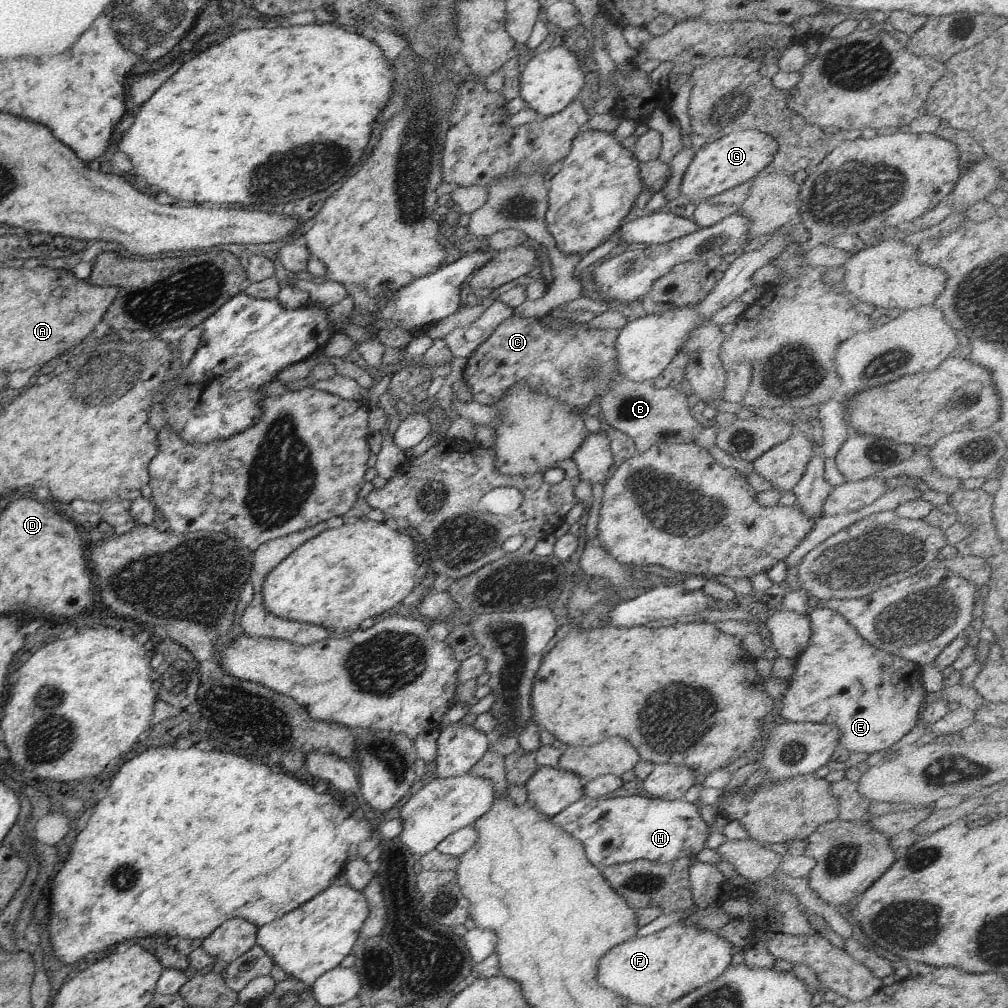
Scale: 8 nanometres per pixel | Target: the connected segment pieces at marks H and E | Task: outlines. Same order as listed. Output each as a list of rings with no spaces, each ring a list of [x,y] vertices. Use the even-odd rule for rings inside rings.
[[[638,795],[615,798],[582,797],[552,817],[574,840],[585,844],[586,858],[600,869],[635,860],[666,864],[686,855],[695,856],[704,848],[711,832],[695,804],[680,800],[647,798]]]
[[[814,609],[809,616],[812,638],[808,648],[796,659],[794,674],[789,678],[790,684],[782,696],[779,708],[781,720],[836,724],[840,728],[840,742],[850,752],[872,754],[896,744],[916,726],[920,707],[925,702],[921,666],[876,648],[845,617],[832,609]]]

